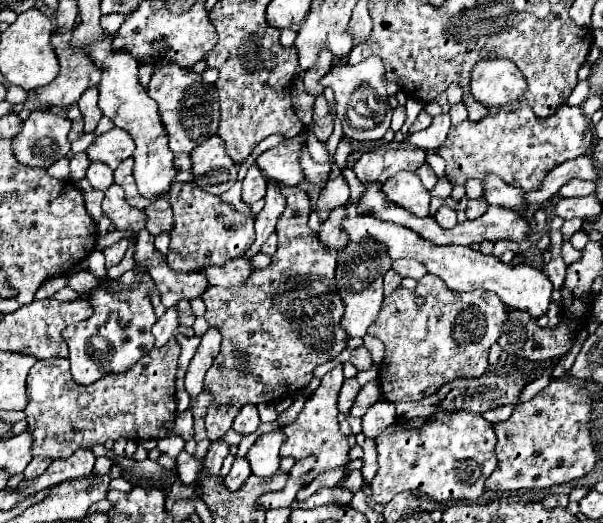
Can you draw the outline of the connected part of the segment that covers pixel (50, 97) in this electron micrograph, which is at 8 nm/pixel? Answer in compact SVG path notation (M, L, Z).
M71 32L63 36L51 36L51 46L61 66L59 76L51 84L33 90L37 100L43 102L47 108L53 108L53 106L69 108L77 104L81 94L87 88L97 86L101 80L101 74L97 72L97 68L93 68L93 64L89 64L89 60L85 60L81 52L73 52L73 48L69 48L69 36Z

